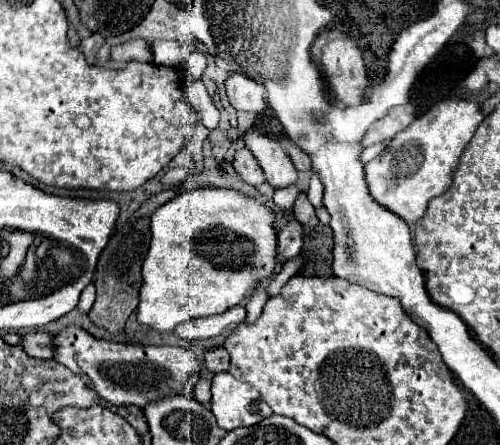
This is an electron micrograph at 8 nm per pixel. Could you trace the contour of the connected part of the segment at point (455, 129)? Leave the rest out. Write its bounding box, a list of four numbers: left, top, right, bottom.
[364,96,484,226]

